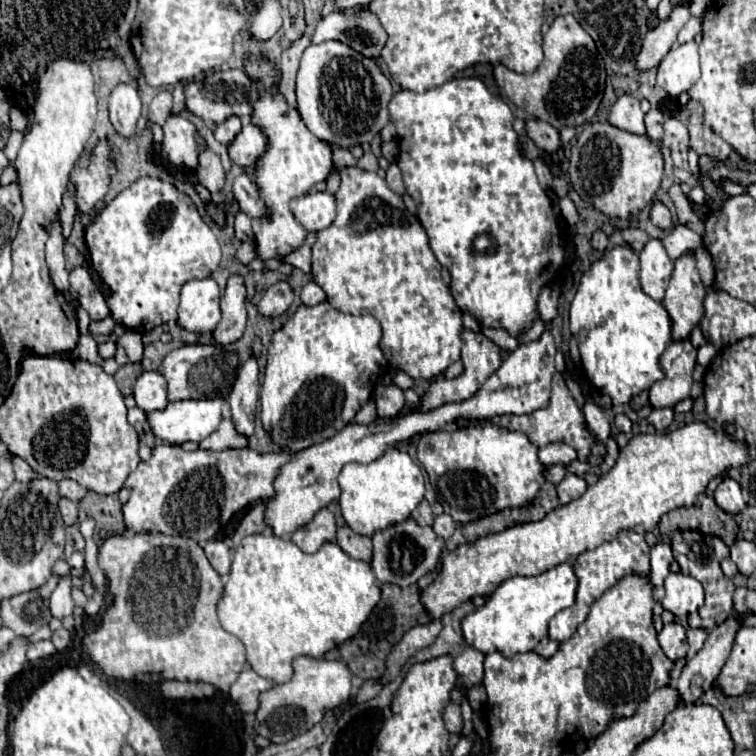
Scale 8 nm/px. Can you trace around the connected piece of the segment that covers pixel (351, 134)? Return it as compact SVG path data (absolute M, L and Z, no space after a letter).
M328 40L310 44L300 60L296 78L298 112L308 130L328 144L352 148L370 142L390 120L388 102L392 98L390 80L382 74L376 62L356 54L342 42Z

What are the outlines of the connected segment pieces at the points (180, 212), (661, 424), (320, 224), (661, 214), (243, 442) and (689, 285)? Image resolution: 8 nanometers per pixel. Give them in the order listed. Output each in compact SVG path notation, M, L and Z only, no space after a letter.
M140 178L132 182L126 190L122 190L86 228L88 234L88 252L92 268L98 272L102 282L110 288L110 296L106 298L114 322L124 324L128 330L136 330L140 334L176 322L178 318L178 300L180 288L188 280L208 278L220 264L220 246L212 230L200 218L196 204L180 192L172 182L160 178Z
M654 408L652 414L648 416L648 422L658 430L664 432L674 420L674 410L672 408Z
M314 192L308 198L292 200L292 212L306 230L320 232L336 218L336 198L328 192Z
M654 202L652 212L650 212L650 220L652 220L654 226L658 226L662 230L670 230L674 226L672 214L670 214L670 210L662 202Z
M224 418L218 426L218 430L214 434L210 434L206 440L200 442L202 448L208 450L226 450L226 448L244 448L248 446L246 438L240 438L232 426L232 422L228 422L228 418Z
M682 256L674 262L670 286L662 300L672 320L672 340L688 340L690 332L704 318L706 288L696 270L694 256Z

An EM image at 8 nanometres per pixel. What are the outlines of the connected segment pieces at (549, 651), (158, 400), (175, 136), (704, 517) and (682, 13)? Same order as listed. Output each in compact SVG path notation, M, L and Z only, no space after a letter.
M542 638L540 640L540 644L534 648L534 652L536 654L540 654L540 656L544 656L544 658L550 658L550 656L554 656L556 654L556 650L558 650L558 642L556 640L552 640L552 638Z
M142 372L134 386L134 398L138 408L142 408L144 412L164 410L168 404L164 376L160 372Z
M170 114L166 124L162 126L162 130L164 130L162 154L164 154L166 162L174 164L176 168L186 164L194 170L198 164L198 146L194 140L194 134L196 134L194 124L178 114Z
M702 494L696 506L677 509L680 510L666 514L660 520L662 534L672 534L677 528L683 531L697 530L703 534L718 536L720 540L724 540L726 546L732 546L738 540L738 522L734 520L734 516L724 514L724 510L720 510L710 496Z
M676 6L668 20L662 20L654 30L650 30L642 42L640 52L634 58L636 70L646 72L658 68L664 56L670 52L680 28L688 22L688 18L690 18L690 10L686 6L684 8Z

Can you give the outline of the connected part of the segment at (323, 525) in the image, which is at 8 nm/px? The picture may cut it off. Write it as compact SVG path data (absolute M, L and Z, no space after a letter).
M322 508L312 522L292 534L292 542L306 554L314 554L326 542L336 542L336 518L328 508Z

